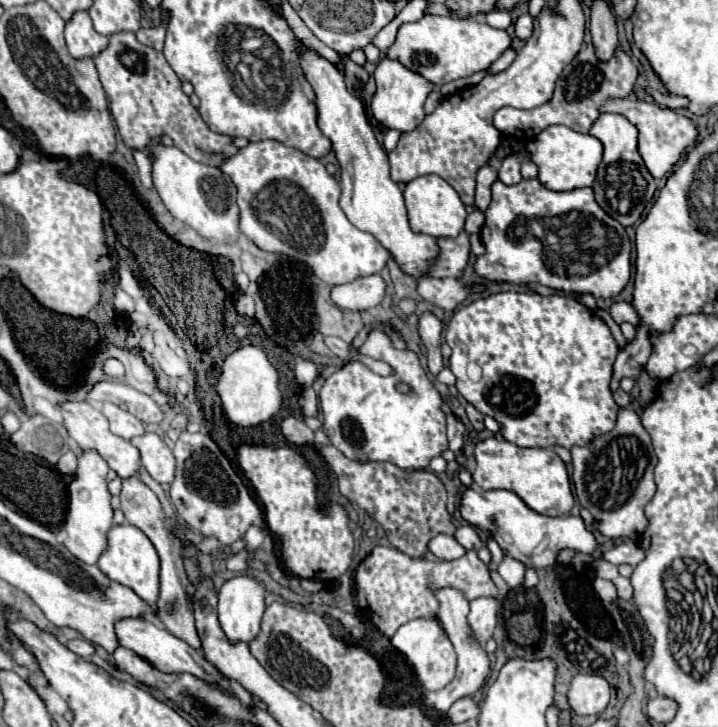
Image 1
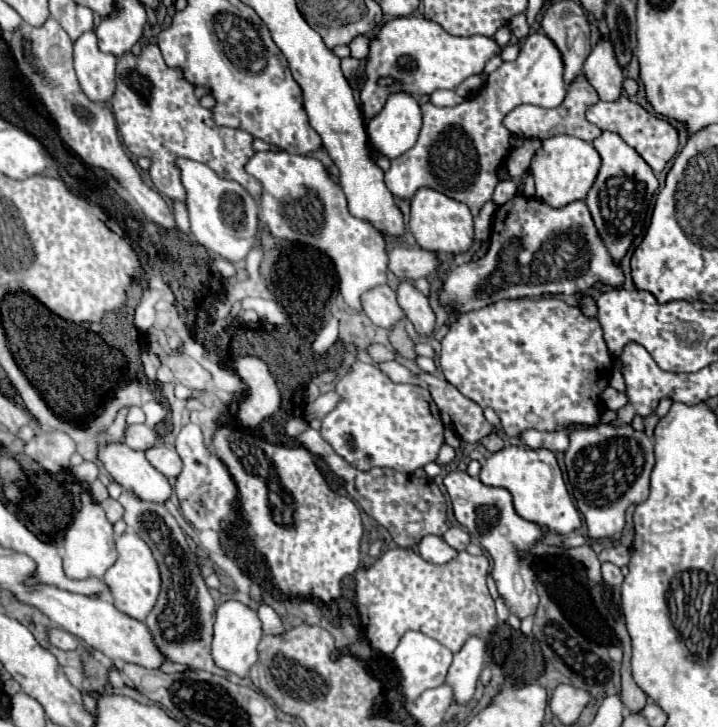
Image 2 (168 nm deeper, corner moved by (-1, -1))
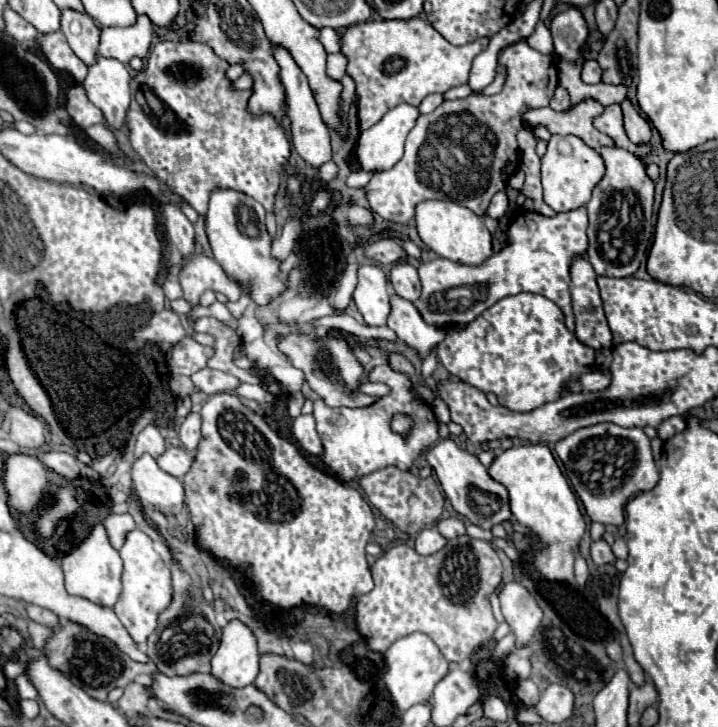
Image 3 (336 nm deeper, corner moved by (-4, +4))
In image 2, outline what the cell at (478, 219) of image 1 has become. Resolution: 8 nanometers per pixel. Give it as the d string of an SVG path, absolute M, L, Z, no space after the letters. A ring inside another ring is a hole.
M535 32L527 36L521 42L521 54L513 62L503 62L495 72L489 74L487 84L469 100L463 104L457 104L453 108L439 108L433 104L423 104L423 126L419 132L419 138L413 148L409 148L403 156L395 158L391 162L391 168L385 172L385 186L395 198L411 200L413 194L419 188L431 188L437 190L457 202L463 202L469 206L471 214L477 216L485 202L491 200L491 194L497 186L497 166L503 162L503 158L509 154L509 130L503 126L503 118L521 104L535 104L541 108L557 108L565 98L565 84L563 84L563 60L557 50L557 46L541 32Z

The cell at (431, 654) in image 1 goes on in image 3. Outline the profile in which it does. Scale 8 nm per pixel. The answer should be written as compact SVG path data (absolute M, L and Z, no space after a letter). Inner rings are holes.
M412 633L408 637L398 639L386 653L386 673L384 683L398 707L398 711L406 711L416 703L424 703L430 699L434 685L448 673L448 661L440 653L438 645L426 633Z

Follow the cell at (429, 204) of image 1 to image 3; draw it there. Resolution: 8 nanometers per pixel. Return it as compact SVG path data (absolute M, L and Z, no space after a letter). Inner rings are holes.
M428 199L416 207L414 221L416 221L418 235L424 241L424 245L444 259L460 261L466 265L480 265L484 259L488 259L492 255L490 231L486 229L482 217L478 217L468 207L462 207L454 201Z

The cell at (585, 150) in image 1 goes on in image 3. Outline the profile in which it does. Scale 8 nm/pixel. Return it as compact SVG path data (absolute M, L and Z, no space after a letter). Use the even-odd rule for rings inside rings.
M552 135L548 141L548 149L542 157L542 187L544 187L544 201L554 211L572 211L590 201L592 189L604 175L604 161L600 153L588 147L576 135Z

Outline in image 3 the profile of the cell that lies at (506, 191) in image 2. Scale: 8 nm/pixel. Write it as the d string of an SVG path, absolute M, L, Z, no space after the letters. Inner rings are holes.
M498 191L498 193L492 197L492 203L490 203L490 207L488 207L488 217L500 219L506 211L508 211L508 195L506 195L506 191Z

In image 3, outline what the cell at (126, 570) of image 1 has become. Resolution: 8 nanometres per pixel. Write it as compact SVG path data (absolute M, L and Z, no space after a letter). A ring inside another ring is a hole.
M134 529L126 535L126 541L120 549L120 557L124 561L122 571L122 593L114 605L116 615L132 633L136 643L146 643L148 635L156 629L156 619L160 609L168 607L168 601L172 599L172 585L170 585L170 565L162 559L162 555L154 549L152 539Z

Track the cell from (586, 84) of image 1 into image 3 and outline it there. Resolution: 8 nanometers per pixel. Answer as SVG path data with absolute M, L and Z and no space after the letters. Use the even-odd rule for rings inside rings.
M584 99L566 111L554 111L552 107L538 107L522 115L522 125L524 127L544 125L550 133L578 135L592 149L600 149L604 145L614 145L614 141L606 133L598 131L592 125L592 117L596 117L596 113L602 113L602 109L604 107L596 99Z

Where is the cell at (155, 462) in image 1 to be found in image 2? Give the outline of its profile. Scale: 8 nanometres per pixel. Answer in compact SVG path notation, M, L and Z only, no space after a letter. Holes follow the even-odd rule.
M153 446L151 450L147 450L147 460L167 478L177 478L183 466L179 454L167 446Z

